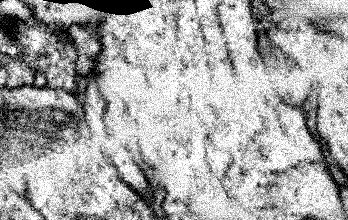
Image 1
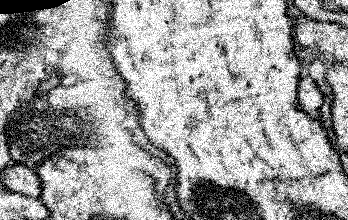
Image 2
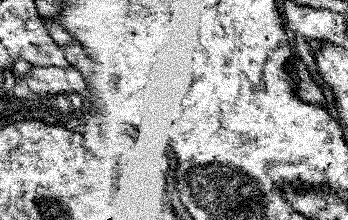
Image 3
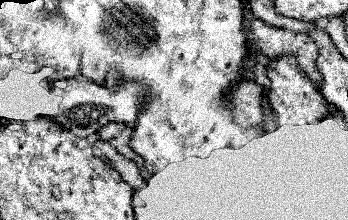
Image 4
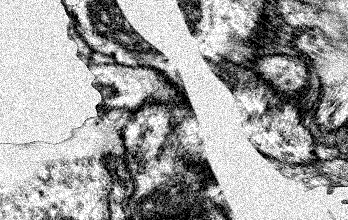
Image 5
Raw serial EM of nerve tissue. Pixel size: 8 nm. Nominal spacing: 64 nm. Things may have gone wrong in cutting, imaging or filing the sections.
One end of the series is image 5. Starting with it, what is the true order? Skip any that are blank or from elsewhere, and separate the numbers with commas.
5, 4, 3, 2, 1

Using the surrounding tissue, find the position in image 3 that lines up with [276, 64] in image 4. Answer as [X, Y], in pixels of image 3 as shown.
[305, 38]

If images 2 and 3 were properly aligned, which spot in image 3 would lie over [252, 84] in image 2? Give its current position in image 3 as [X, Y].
[257, 73]

